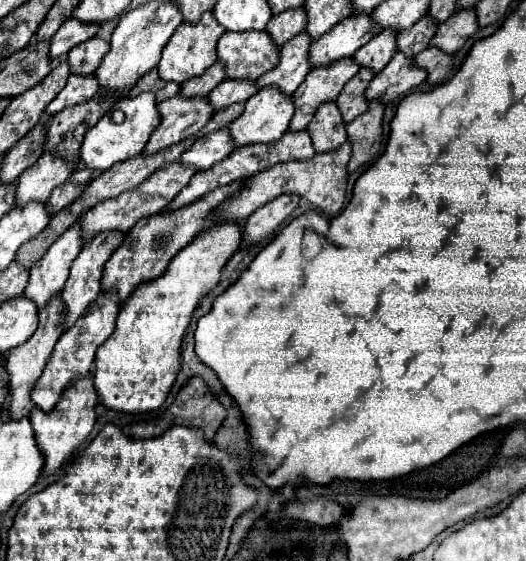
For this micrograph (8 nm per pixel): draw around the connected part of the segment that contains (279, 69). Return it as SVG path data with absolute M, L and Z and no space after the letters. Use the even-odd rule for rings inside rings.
M299 33L297 37L287 41L279 49L279 63L273 69L269 69L265 75L261 75L255 83L259 87L277 87L287 97L293 95L299 83L311 71L307 61L309 45L311 45L311 39L305 33Z

